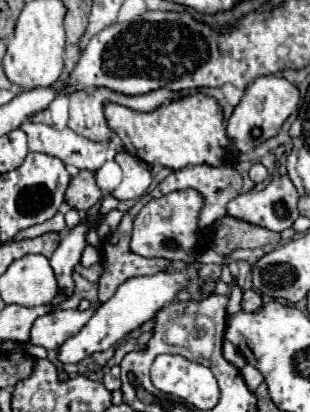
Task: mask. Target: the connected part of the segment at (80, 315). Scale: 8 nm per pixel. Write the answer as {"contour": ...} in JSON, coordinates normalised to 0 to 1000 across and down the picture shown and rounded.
{"contour":[[[174,752],[148,767],[129,767],[97,806],[97,835],[135,840],[148,850],[187,850],[213,820],[245,811],[310,757],[284,752]]]}

